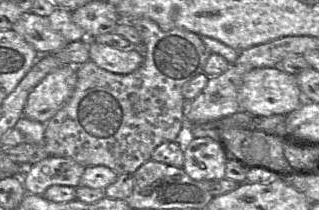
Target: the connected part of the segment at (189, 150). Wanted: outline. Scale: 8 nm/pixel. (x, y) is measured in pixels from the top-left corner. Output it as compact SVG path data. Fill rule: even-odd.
M191 137L184 142L183 170L196 181L225 178L229 152L211 137Z

